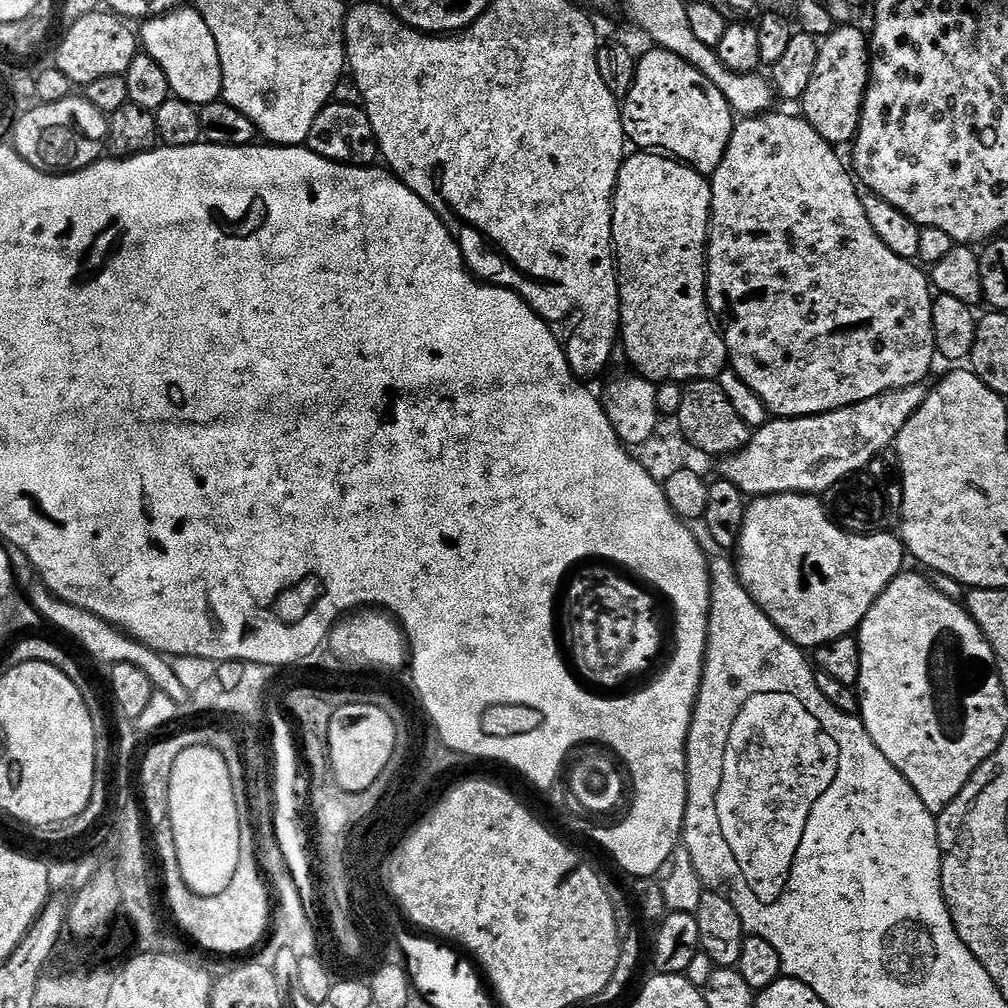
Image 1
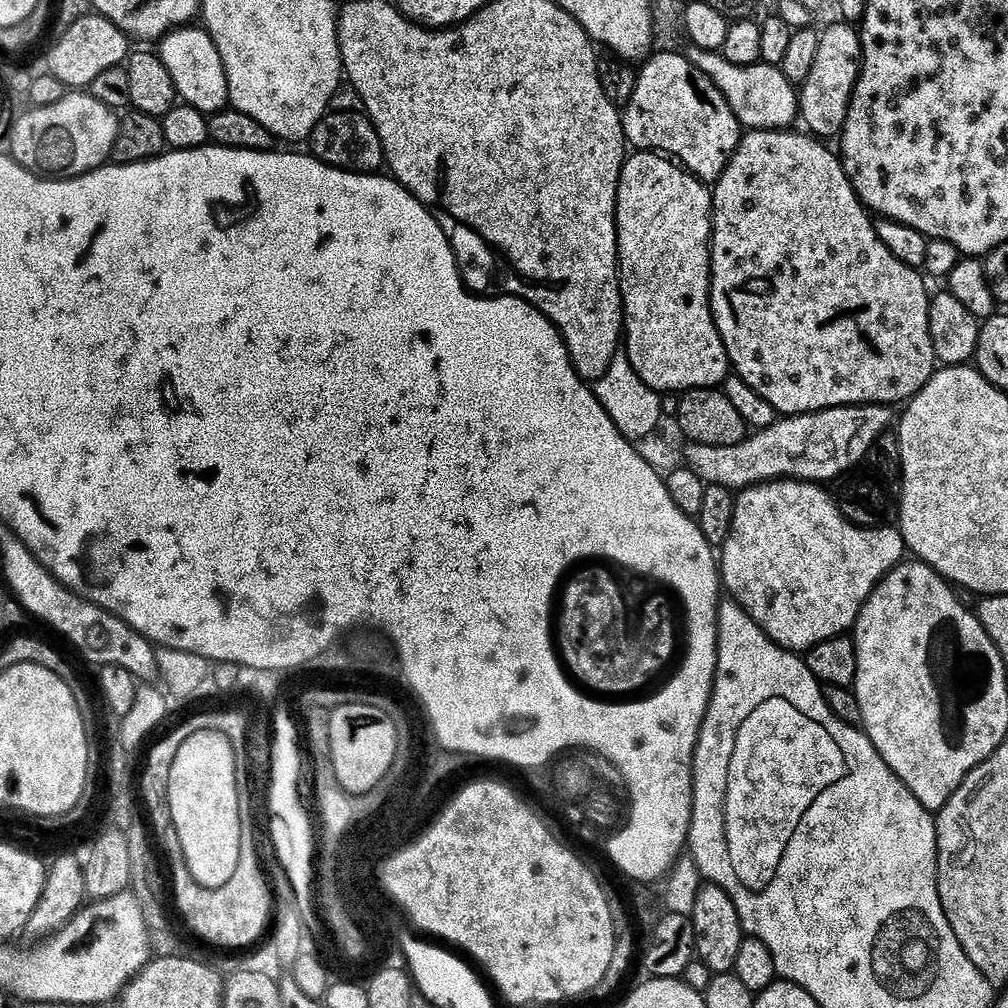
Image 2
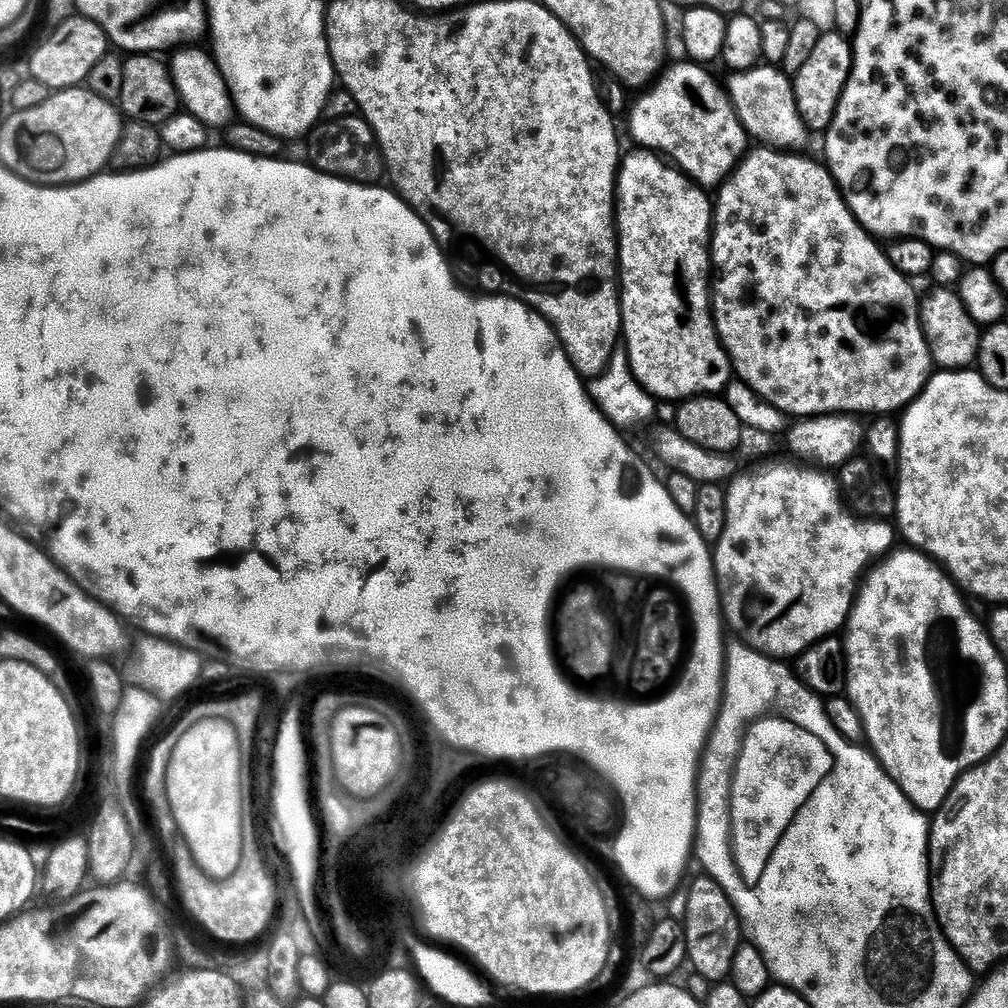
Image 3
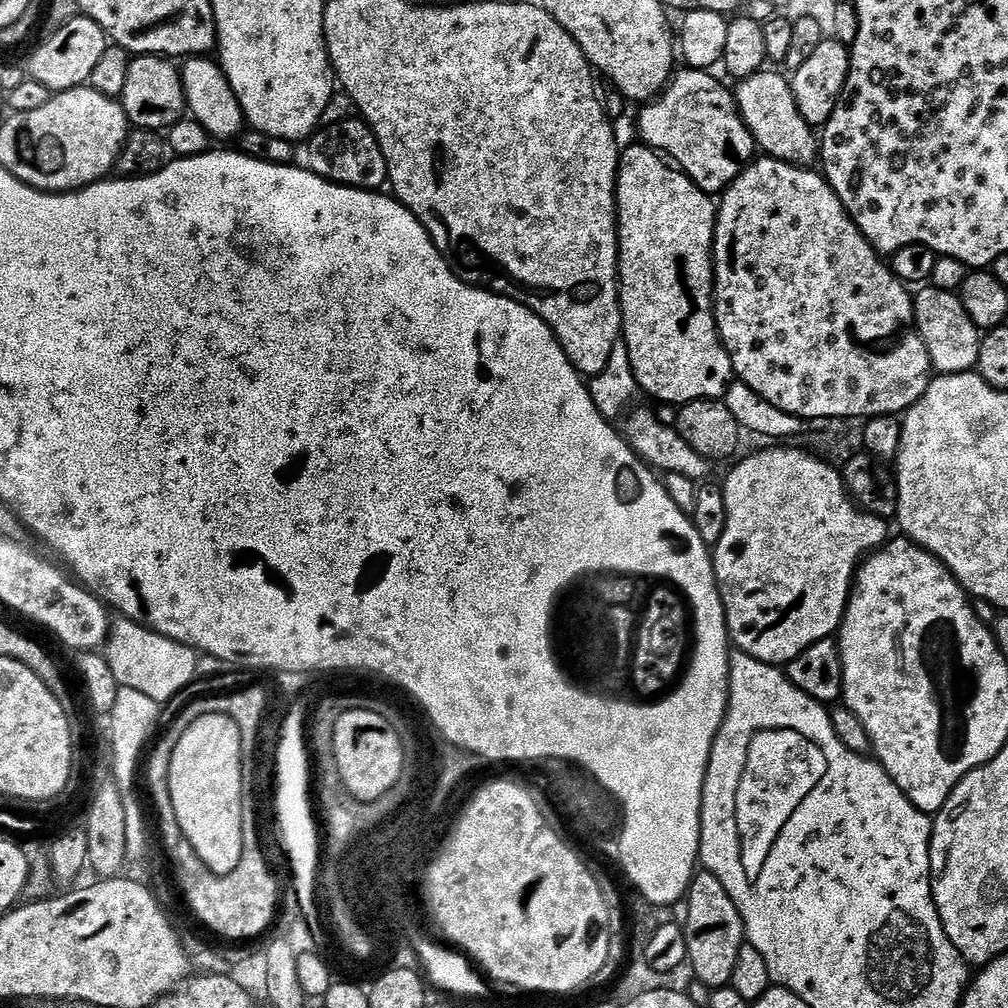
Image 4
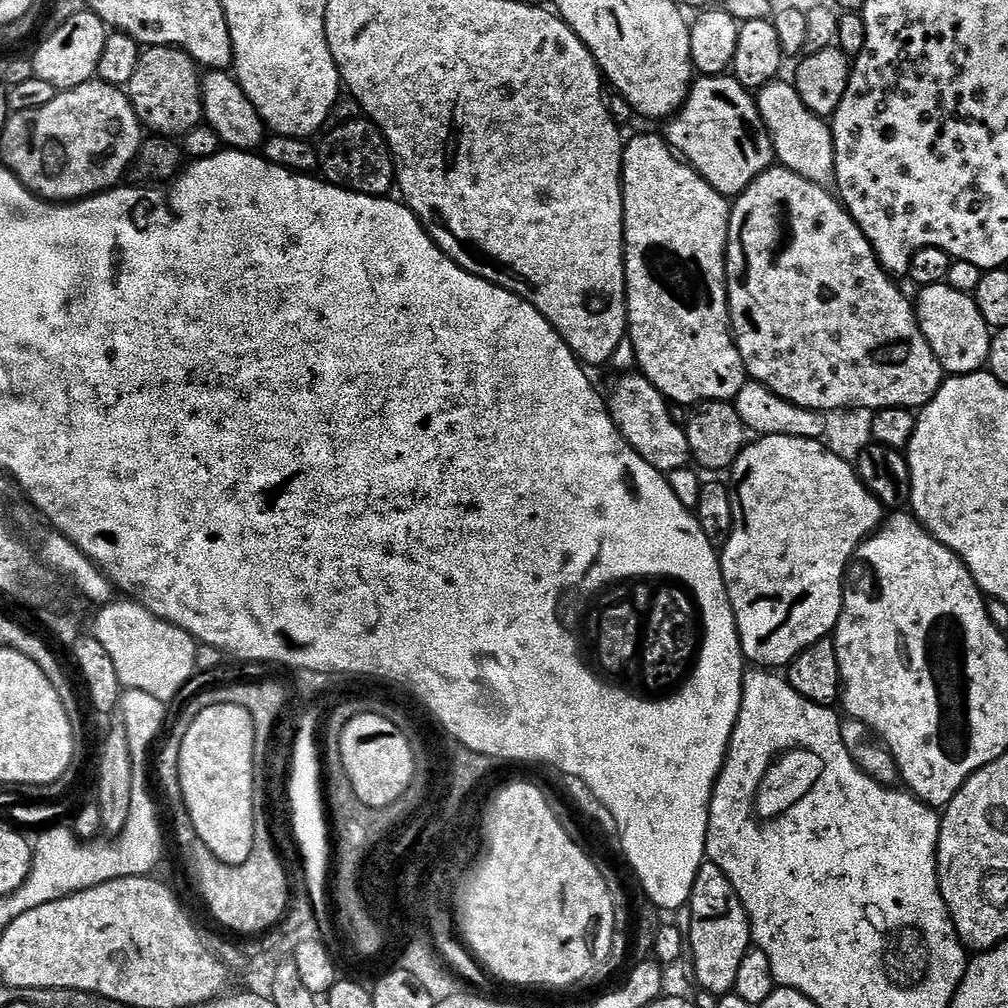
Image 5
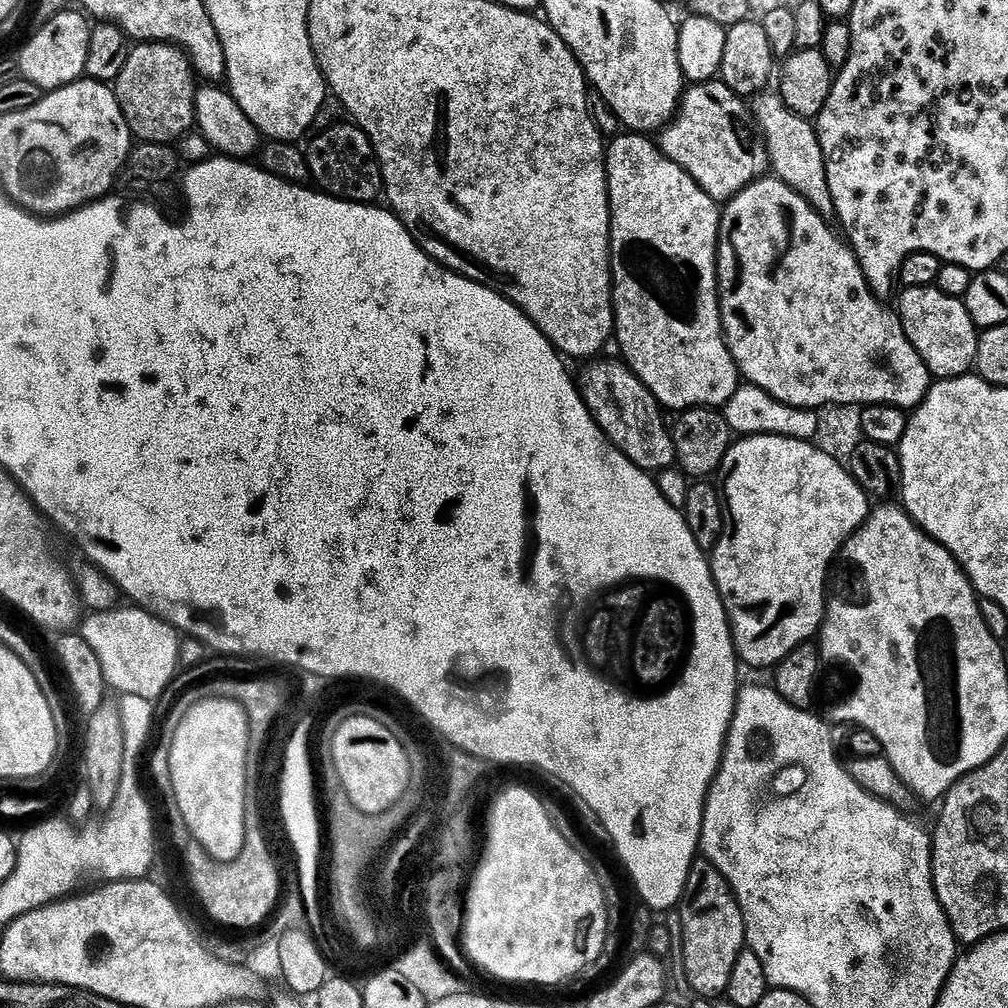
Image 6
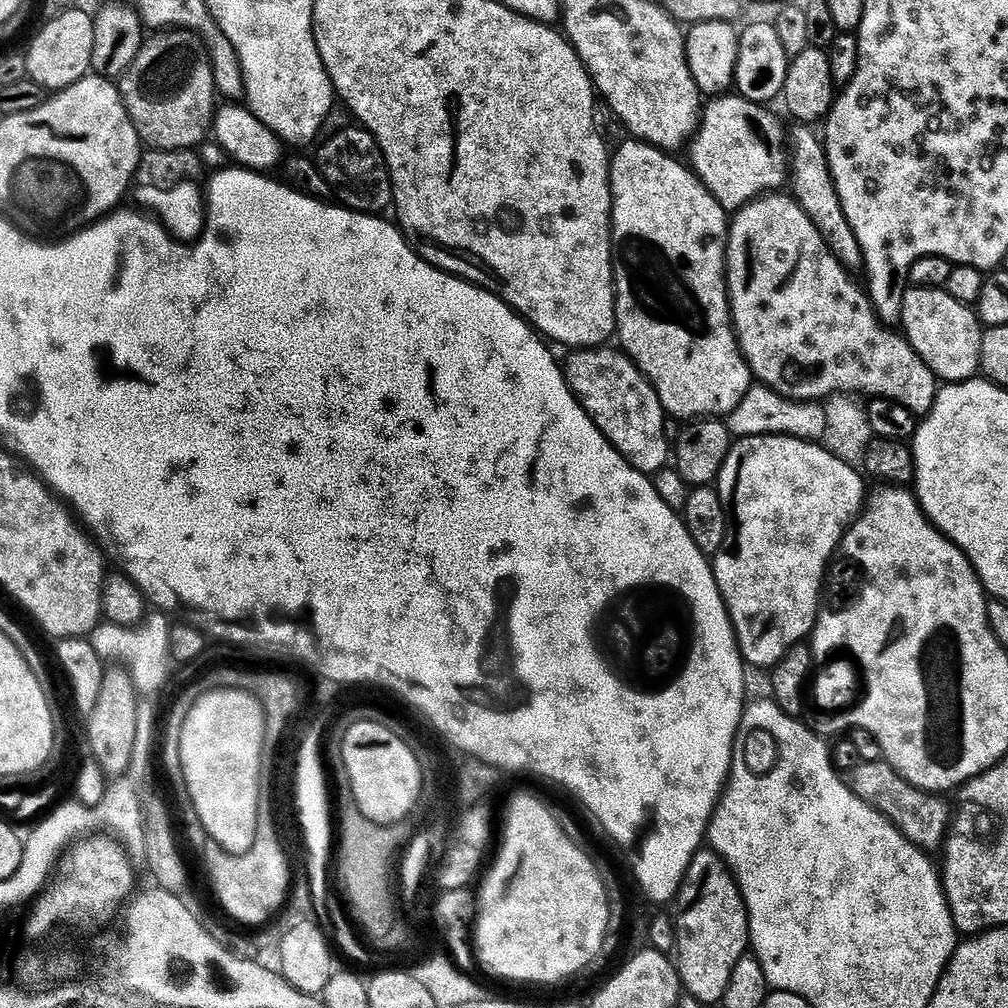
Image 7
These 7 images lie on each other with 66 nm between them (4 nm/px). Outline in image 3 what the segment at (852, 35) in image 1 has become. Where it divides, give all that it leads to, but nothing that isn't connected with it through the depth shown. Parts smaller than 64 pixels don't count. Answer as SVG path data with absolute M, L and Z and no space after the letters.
M825 31L818 38L818 46L810 53L810 59L802 65L802 70L794 74L794 87L798 114L808 127L809 133L823 134L827 132L834 114L838 110L838 102L842 98L842 90L852 73L852 40L840 31Z

